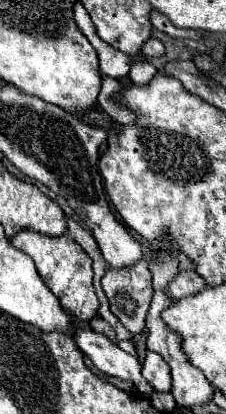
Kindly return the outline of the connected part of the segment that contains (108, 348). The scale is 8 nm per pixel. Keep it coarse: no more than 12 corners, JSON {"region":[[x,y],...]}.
{"region":[[74,327],[78,349],[104,375],[154,389],[140,373],[140,361],[108,337]]}

